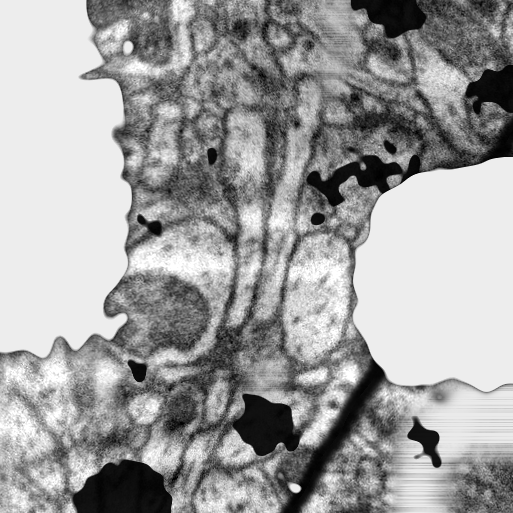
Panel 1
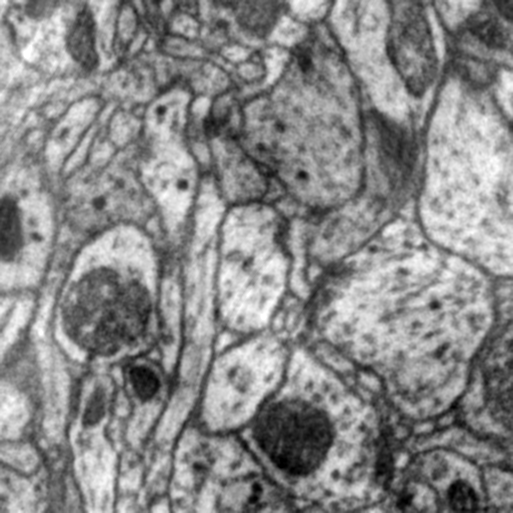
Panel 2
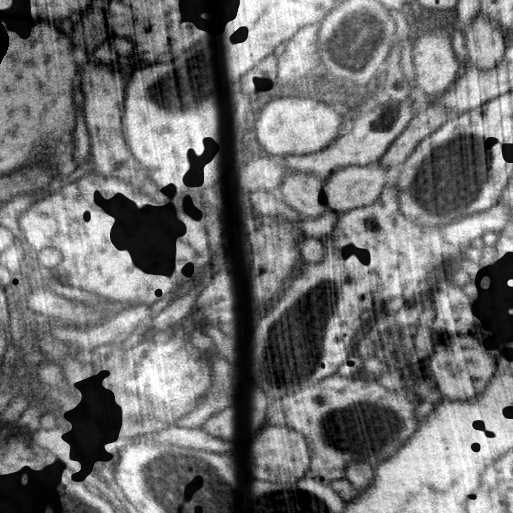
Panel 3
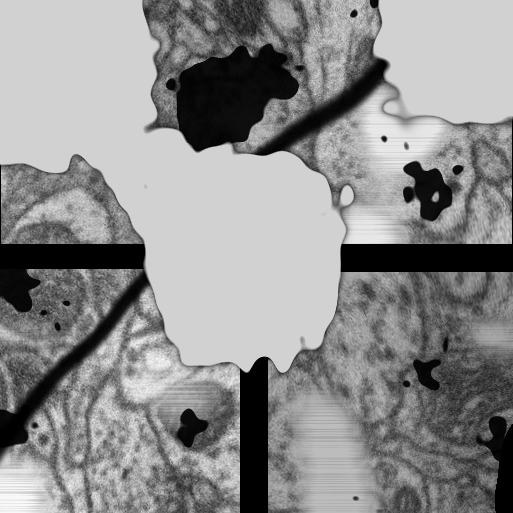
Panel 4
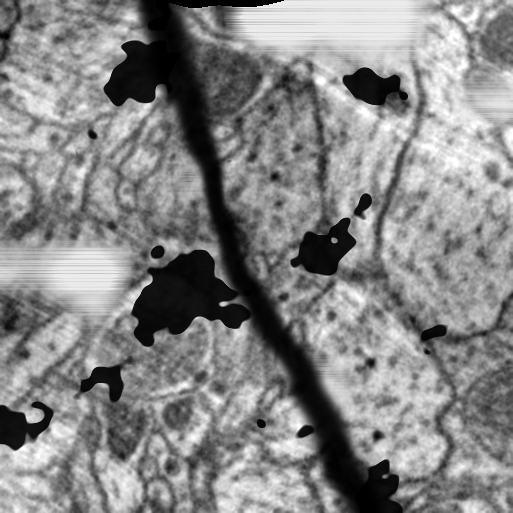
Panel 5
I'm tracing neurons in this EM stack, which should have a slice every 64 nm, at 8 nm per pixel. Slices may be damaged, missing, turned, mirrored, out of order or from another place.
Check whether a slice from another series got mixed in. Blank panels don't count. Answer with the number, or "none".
3

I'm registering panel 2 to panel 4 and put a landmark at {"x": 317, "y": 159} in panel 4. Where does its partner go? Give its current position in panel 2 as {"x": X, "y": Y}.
{"x": 424, "y": 218}

